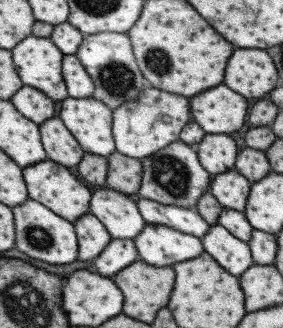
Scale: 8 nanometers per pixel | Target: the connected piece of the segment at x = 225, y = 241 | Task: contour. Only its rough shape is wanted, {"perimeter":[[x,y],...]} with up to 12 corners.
{"perimeter":[[217,223],[202,246],[232,276],[253,264],[248,245]]}

